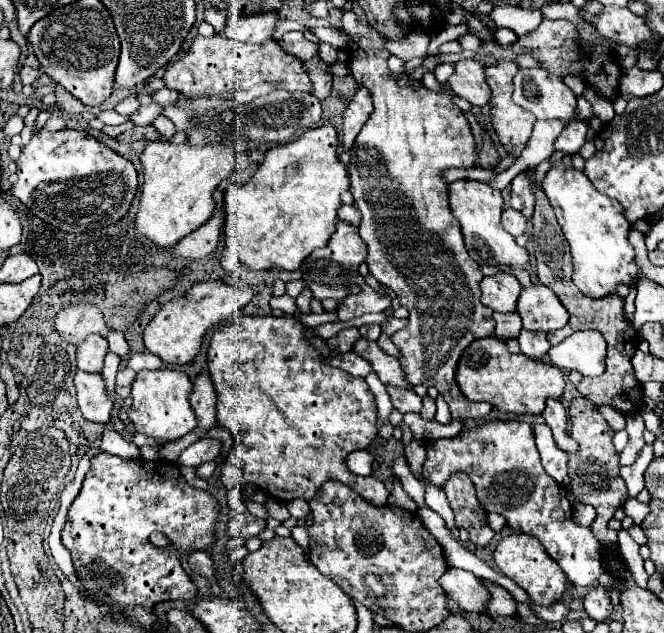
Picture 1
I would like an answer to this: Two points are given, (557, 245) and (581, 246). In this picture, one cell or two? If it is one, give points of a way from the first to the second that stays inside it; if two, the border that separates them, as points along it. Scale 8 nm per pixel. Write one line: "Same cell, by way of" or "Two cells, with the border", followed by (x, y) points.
Two cells, with the border (542, 189), (552, 204), (558, 223), (570, 244), (574, 268), (572, 279), (576, 287), (579, 287), (584, 295), (593, 298), (605, 297), (617, 291)

